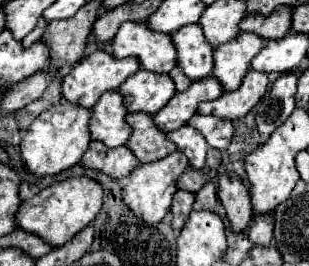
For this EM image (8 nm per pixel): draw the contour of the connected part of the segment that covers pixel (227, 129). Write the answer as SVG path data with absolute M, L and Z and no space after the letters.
M195 114L189 120L189 126L197 128L205 136L209 146L213 146L217 150L225 150L235 134L235 126L231 120L223 120L223 118L215 118L215 116Z

